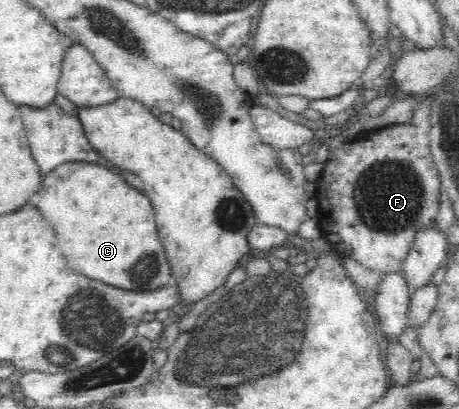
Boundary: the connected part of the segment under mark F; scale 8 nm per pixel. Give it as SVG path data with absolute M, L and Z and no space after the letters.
M428 95L418 97L418 107L408 125L360 131L331 150L321 177L316 181L316 217L319 229L332 249L349 256L372 271L382 274L391 268L402 268L414 231L436 217L439 211L440 181L429 146L431 101Z

